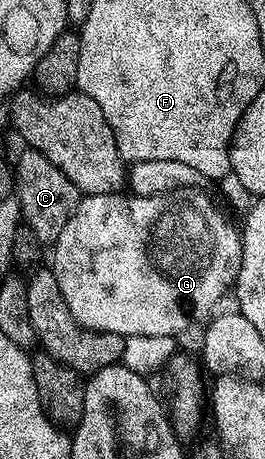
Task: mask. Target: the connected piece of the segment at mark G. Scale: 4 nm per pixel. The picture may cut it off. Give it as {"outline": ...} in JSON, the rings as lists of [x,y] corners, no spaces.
{"outline":[[[197,186],[195,188],[179,188],[173,192],[167,192],[161,196],[134,196],[131,194],[117,194],[111,192],[110,194],[98,194],[97,196],[84,196],[81,199],[80,204],[74,210],[74,214],[70,218],[70,222],[66,222],[65,228],[62,230],[62,234],[58,234],[56,243],[51,245],[50,256],[52,252],[52,261],[50,261],[50,267],[54,278],[58,282],[58,290],[62,290],[62,298],[66,298],[66,306],[70,306],[70,314],[74,314],[74,318],[78,323],[80,323],[84,328],[89,328],[91,332],[109,332],[110,334],[118,334],[119,336],[138,336],[138,335],[148,335],[148,336],[160,336],[166,335],[169,338],[175,338],[179,332],[184,332],[188,328],[188,323],[196,324],[201,320],[201,322],[207,321],[209,317],[213,315],[216,303],[223,298],[224,295],[229,295],[230,289],[235,285],[236,275],[240,269],[240,263],[242,262],[242,246],[244,241],[242,239],[241,229],[238,227],[238,224],[235,224],[206,193],[203,192],[203,187]]]}

